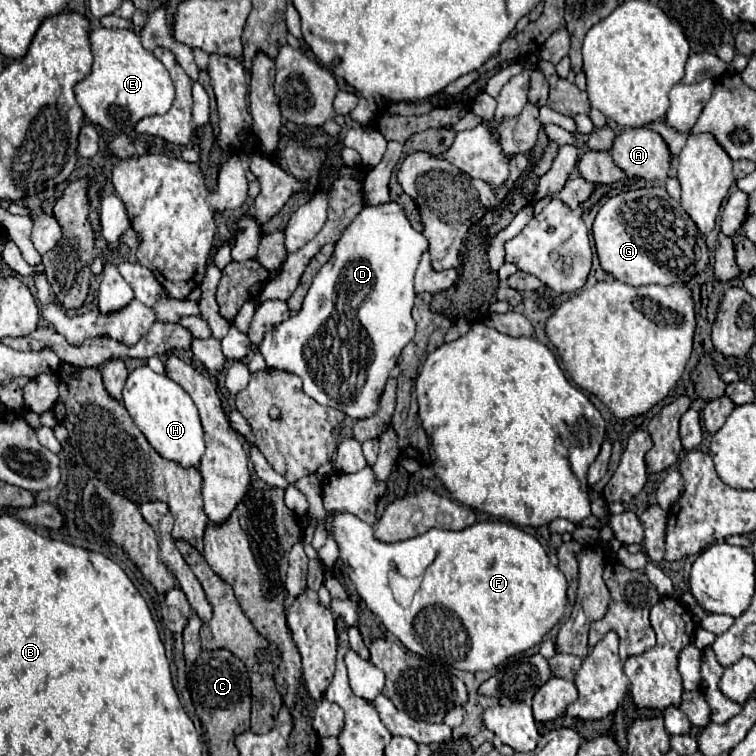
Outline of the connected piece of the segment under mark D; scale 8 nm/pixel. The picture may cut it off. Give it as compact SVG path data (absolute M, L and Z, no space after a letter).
M389 200L385 204L379 204L379 206L365 206L355 218L353 222L347 226L347 230L341 234L341 238L337 240L335 244L335 252L331 256L331 260L317 272L317 276L313 278L313 284L305 296L305 302L303 302L303 308L293 314L289 320L277 324L273 330L269 330L265 334L265 338L261 340L259 344L259 352L265 356L265 362L269 368L277 368L277 370L285 370L285 372L291 372L291 374L297 374L301 380L303 380L303 390L307 392L307 396L311 396L313 400L317 400L319 404L325 404L325 406L331 406L331 408L337 408L341 412L345 412L347 416L359 420L359 418L367 418L367 416L373 416L375 414L375 408L377 408L377 400L383 392L383 386L389 378L389 370L395 368L395 362L397 362L397 356L401 354L401 350L413 340L415 336L415 320L411 318L411 310L413 310L413 300L415 300L415 292L413 292L413 276L415 276L415 270L417 270L417 264L421 260L421 254L429 250L429 242L427 238L417 232L403 206L395 200Z

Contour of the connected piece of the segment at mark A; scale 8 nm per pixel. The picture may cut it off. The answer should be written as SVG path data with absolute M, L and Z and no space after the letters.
M627 128L619 134L611 156L627 176L665 180L671 170L671 150L657 132L647 128Z

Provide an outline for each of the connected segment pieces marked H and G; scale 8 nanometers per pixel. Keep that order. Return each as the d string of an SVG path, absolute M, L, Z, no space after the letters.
M147 364L137 366L123 388L123 404L133 418L135 426L145 434L149 444L167 460L173 460L185 468L199 466L203 456L203 428L199 420L199 412L191 396L173 382L167 374L153 372Z
M665 188L629 190L609 198L593 222L601 268L629 286L675 284L695 278L707 264L705 238L677 200Z

